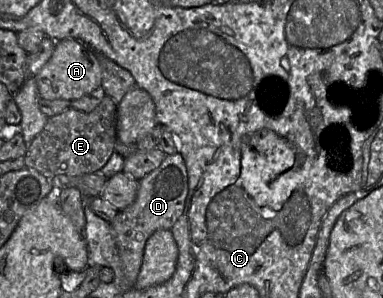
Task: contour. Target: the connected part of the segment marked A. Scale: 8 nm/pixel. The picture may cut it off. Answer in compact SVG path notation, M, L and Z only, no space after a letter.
M76 39L56 41L53 54L35 76L40 98L46 100L76 100L90 94L102 85L99 55L89 46Z

